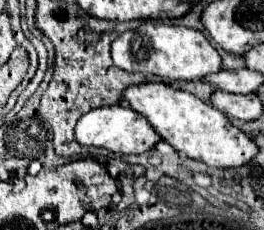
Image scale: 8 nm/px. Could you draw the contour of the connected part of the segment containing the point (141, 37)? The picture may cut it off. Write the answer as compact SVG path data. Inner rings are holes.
M144 21L138 29L122 33L112 43L112 59L114 65L124 71L140 71L170 81L176 79L198 81L204 75L216 73L222 67L218 51L210 45L210 41L200 31L180 25L164 25L156 21Z

